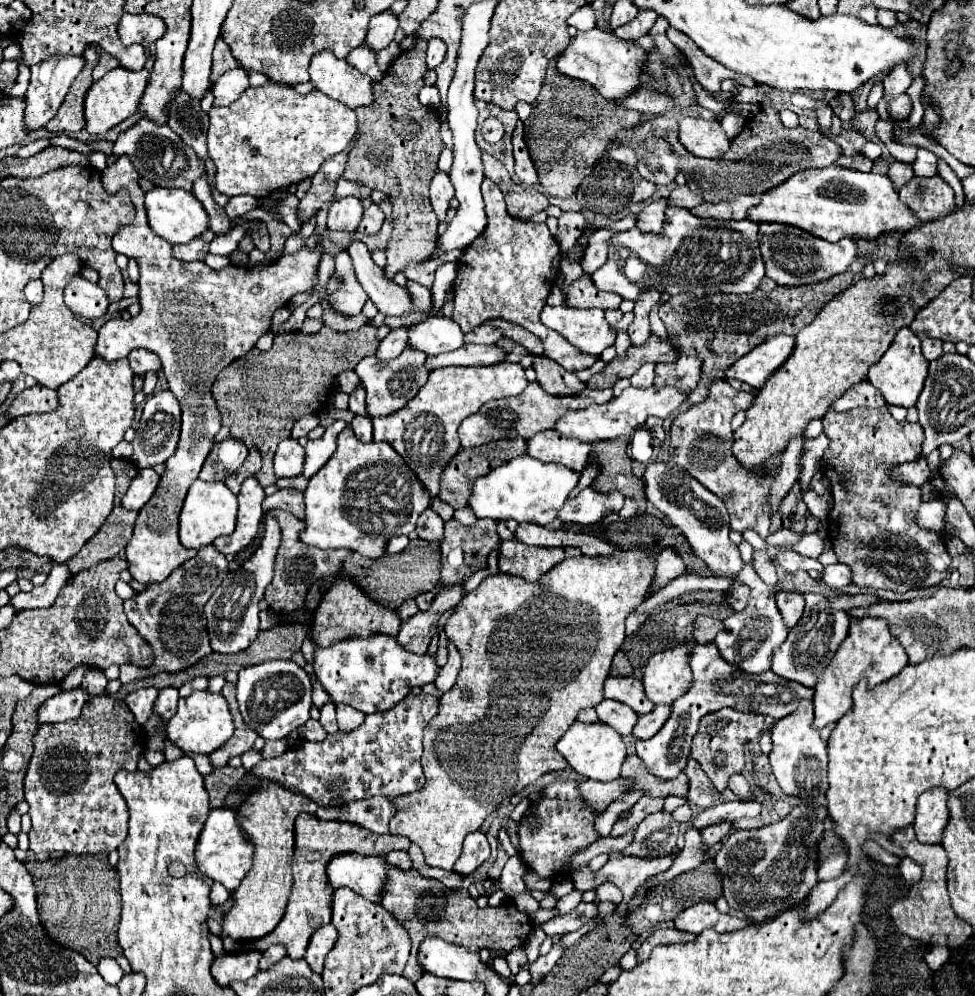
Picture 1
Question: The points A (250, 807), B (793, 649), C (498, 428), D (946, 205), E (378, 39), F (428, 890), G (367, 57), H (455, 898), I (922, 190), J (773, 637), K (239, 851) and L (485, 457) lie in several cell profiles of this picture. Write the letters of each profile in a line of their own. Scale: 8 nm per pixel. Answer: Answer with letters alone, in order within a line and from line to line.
A
B
C
D I
E
F H
G
J
K
L

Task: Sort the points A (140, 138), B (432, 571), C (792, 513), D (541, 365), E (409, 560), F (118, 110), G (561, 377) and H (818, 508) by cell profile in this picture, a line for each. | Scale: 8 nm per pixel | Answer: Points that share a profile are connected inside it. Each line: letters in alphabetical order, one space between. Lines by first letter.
A
B E
C
D G
F
H

